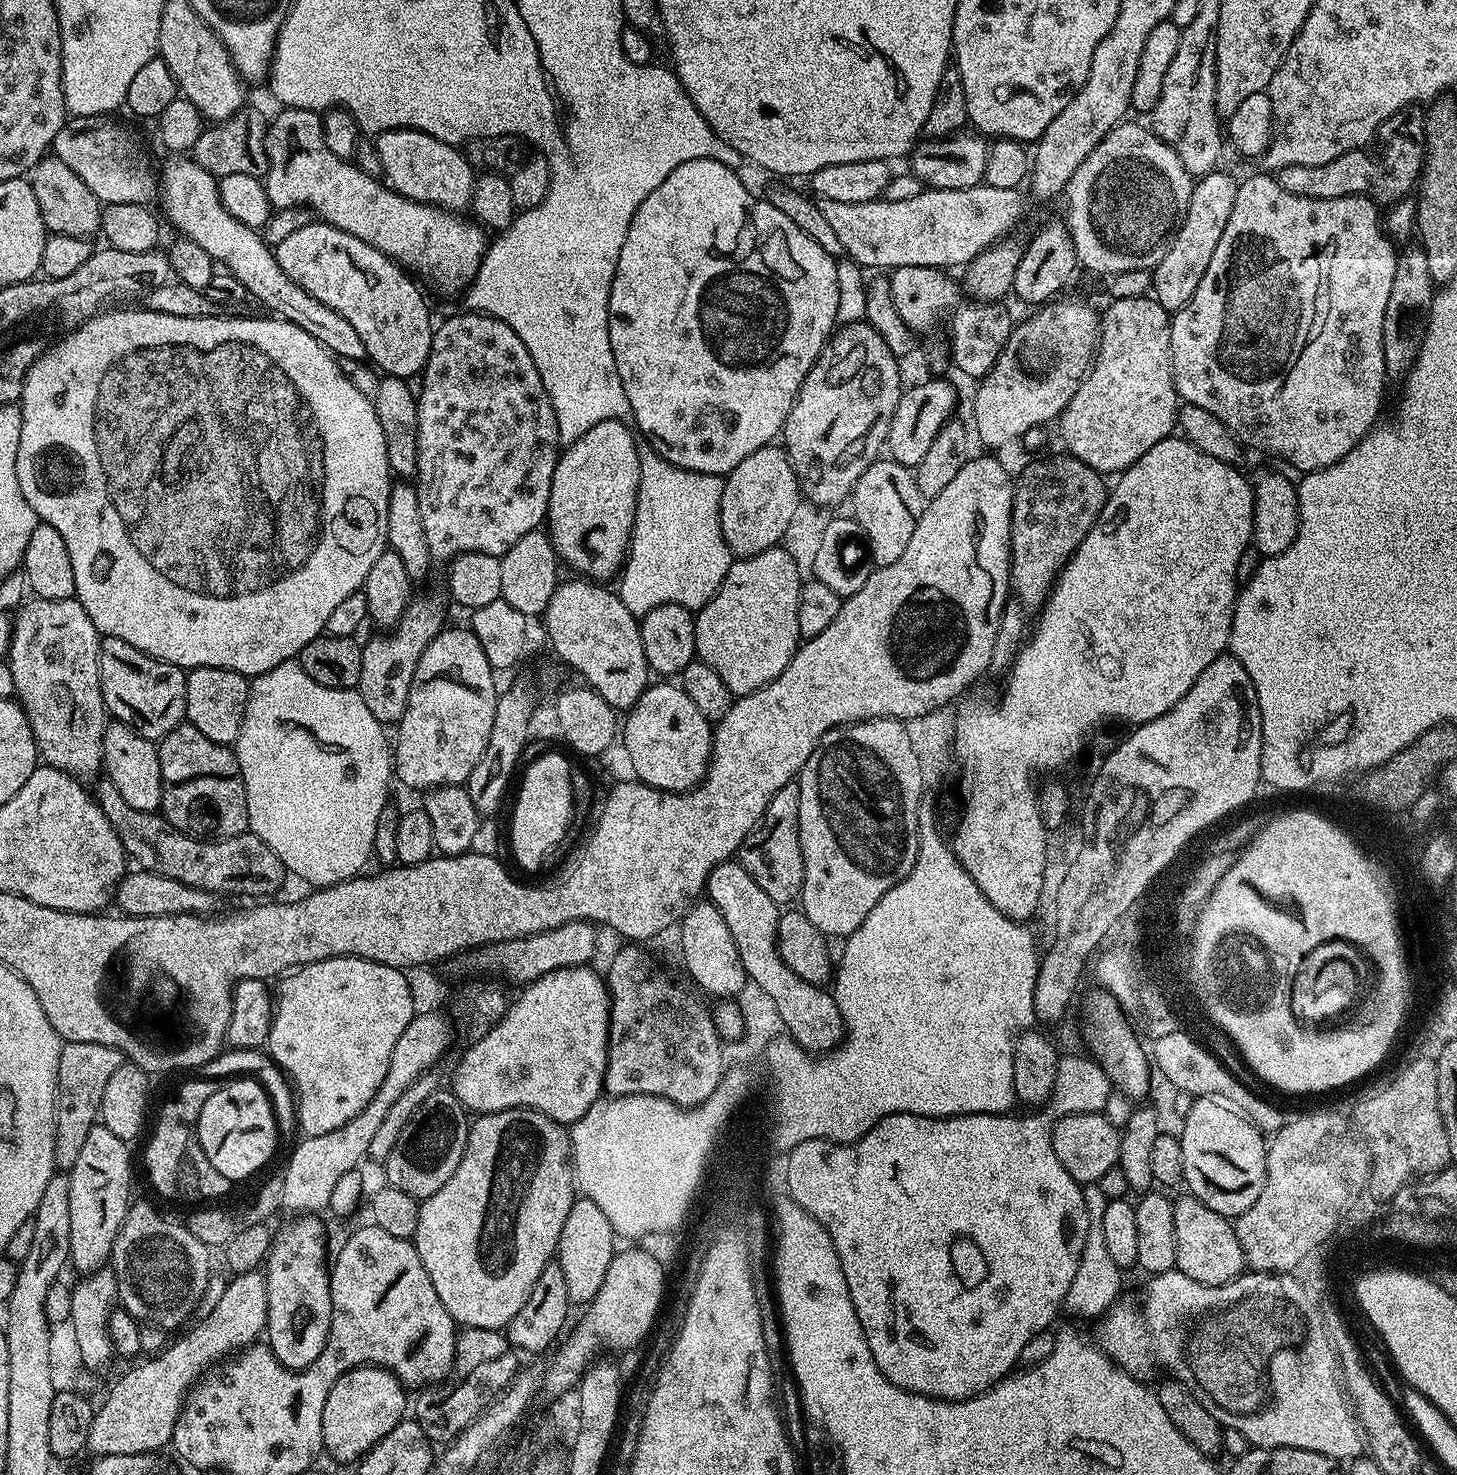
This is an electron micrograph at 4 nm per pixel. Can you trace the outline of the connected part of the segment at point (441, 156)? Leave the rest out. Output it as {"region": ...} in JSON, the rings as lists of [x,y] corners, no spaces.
{"region":[[[413,128],[381,132],[375,141],[378,158],[382,158],[383,179],[392,191],[457,214],[463,213],[471,205],[477,173],[457,145],[447,144]]]}

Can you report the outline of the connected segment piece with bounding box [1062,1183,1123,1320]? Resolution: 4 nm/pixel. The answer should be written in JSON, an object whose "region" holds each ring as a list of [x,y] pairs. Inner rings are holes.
{"region":[[[1099,1183],[1083,1185],[1083,1198],[1086,1201],[1087,1232],[1086,1243],[1082,1246],[1082,1258],[1079,1259],[1078,1271],[1074,1274],[1074,1282],[1066,1292],[1063,1309],[1076,1318],[1099,1319],[1116,1303],[1121,1295],[1122,1270],[1110,1257],[1103,1238],[1103,1211],[1108,1205]]]}

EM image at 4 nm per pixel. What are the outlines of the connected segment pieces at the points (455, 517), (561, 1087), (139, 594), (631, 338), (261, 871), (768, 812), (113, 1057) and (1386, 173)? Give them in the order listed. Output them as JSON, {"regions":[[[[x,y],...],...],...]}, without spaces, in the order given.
{"regions":[[[[464,310],[461,316],[452,316],[435,325],[432,334],[432,345],[428,361],[419,377],[418,395],[418,466],[414,477],[414,487],[418,494],[418,510],[422,510],[422,526],[426,529],[426,546],[430,550],[433,561],[451,562],[455,556],[464,552],[481,552],[491,556],[504,557],[508,550],[523,535],[539,529],[545,523],[550,502],[550,486],[554,482],[556,461],[560,459],[561,442],[558,434],[558,418],[554,414],[554,406],[542,386],[542,378],[538,378],[538,366],[534,366],[534,358],[530,358],[530,350],[526,350],[522,338],[493,316],[485,316],[471,310]]],[[[592,966],[563,968],[548,972],[523,989],[517,1000],[509,1003],[503,1016],[464,1052],[452,1072],[450,1091],[465,1110],[472,1114],[505,1112],[511,1108],[534,1108],[552,1120],[570,1126],[604,1092],[608,1061],[608,1023],[612,1001],[605,977]]],[[[137,306],[137,308],[136,308],[136,309],[132,309],[132,308],[128,308],[128,309],[126,309],[126,310],[125,310],[125,312],[107,312],[107,311],[108,311],[108,310],[104,310],[104,311],[101,311],[101,312],[100,312],[100,313],[99,313],[99,314],[97,314],[97,315],[95,315],[95,316],[93,316],[93,317],[92,317],[92,319],[91,319],[91,320],[88,320],[88,321],[87,321],[87,322],[85,322],[85,324],[83,324],[83,326],[81,326],[81,327],[80,327],[80,328],[75,328],[75,329],[74,329],[74,331],[73,331],[73,332],[70,332],[70,333],[68,333],[68,335],[67,335],[67,336],[65,336],[65,337],[63,337],[63,338],[60,338],[60,339],[57,339],[57,340],[56,340],[56,341],[55,341],[55,343],[53,343],[53,345],[52,345],[52,347],[51,347],[51,348],[49,348],[49,349],[48,349],[48,351],[47,351],[47,352],[44,352],[44,353],[43,353],[43,354],[42,354],[42,355],[40,355],[40,357],[38,357],[38,358],[37,358],[37,360],[36,360],[36,361],[34,361],[34,362],[33,362],[33,364],[32,364],[32,365],[31,365],[31,366],[30,366],[30,370],[29,370],[29,371],[28,371],[28,373],[26,373],[26,375],[25,375],[25,376],[24,376],[24,385],[23,385],[23,386],[22,386],[22,394],[21,394],[21,395],[20,395],[20,399],[19,399],[19,401],[18,401],[18,403],[19,403],[19,406],[20,406],[20,413],[21,413],[21,414],[22,414],[22,438],[18,438],[18,458],[17,458],[17,459],[16,459],[16,473],[17,473],[17,474],[18,474],[18,486],[22,486],[22,494],[23,494],[23,496],[24,496],[24,497],[25,497],[25,498],[26,498],[26,502],[30,502],[30,506],[31,506],[31,507],[32,507],[32,509],[33,509],[33,510],[34,510],[34,514],[35,514],[35,515],[36,515],[36,518],[37,518],[37,521],[40,521],[40,522],[43,522],[43,523],[45,523],[45,524],[49,524],[49,525],[50,525],[50,526],[54,526],[54,530],[58,530],[58,534],[62,534],[62,538],[63,538],[63,540],[65,540],[65,541],[66,541],[66,550],[70,550],[70,566],[74,566],[74,586],[75,586],[75,587],[76,587],[76,595],[75,595],[75,599],[77,599],[77,600],[79,600],[79,602],[80,602],[80,604],[81,604],[81,606],[83,606],[83,607],[84,607],[84,609],[85,609],[85,610],[86,610],[86,614],[90,614],[90,622],[94,622],[94,626],[95,626],[95,627],[96,627],[96,631],[97,631],[97,632],[99,632],[99,633],[100,633],[100,635],[101,635],[101,637],[106,637],[106,636],[113,636],[113,637],[114,637],[114,638],[122,638],[122,642],[130,642],[130,646],[134,646],[134,647],[135,647],[135,648],[137,648],[137,649],[138,649],[138,650],[142,650],[142,651],[143,651],[143,652],[145,652],[145,653],[146,653],[146,655],[148,655],[148,656],[152,656],[152,657],[154,657],[154,658],[155,658],[155,660],[164,660],[164,661],[166,661],[166,662],[167,662],[167,664],[173,664],[173,665],[174,665],[174,666],[178,666],[178,667],[179,667],[179,668],[182,668],[182,669],[185,669],[185,670],[191,670],[191,669],[193,669],[193,668],[201,668],[201,667],[202,667],[202,666],[218,666],[218,667],[219,667],[219,668],[225,668],[225,669],[226,669],[226,670],[234,670],[234,671],[235,671],[235,672],[240,672],[240,673],[242,673],[242,675],[244,675],[244,676],[246,676],[246,677],[249,677],[249,678],[251,678],[251,677],[254,677],[254,676],[261,676],[261,675],[262,675],[262,674],[266,674],[266,670],[274,670],[274,666],[278,666],[278,665],[279,665],[279,664],[281,664],[281,663],[282,663],[282,662],[286,662],[286,661],[287,661],[287,660],[291,660],[291,659],[293,659],[293,658],[296,658],[296,657],[299,657],[299,654],[300,654],[300,651],[301,651],[301,650],[303,650],[303,648],[305,648],[305,646],[306,646],[306,645],[307,645],[307,644],[308,644],[308,643],[310,643],[310,641],[311,641],[311,640],[313,640],[313,639],[314,639],[314,638],[318,638],[318,637],[319,637],[319,636],[321,636],[321,635],[322,635],[322,633],[323,633],[323,632],[324,632],[324,627],[325,627],[325,626],[326,626],[326,618],[330,618],[330,614],[331,614],[331,612],[333,612],[333,610],[334,610],[334,609],[335,609],[335,608],[337,608],[337,607],[338,607],[338,605],[340,605],[340,604],[341,604],[341,602],[343,602],[343,601],[344,601],[344,599],[346,599],[346,598],[350,598],[350,594],[354,594],[354,593],[355,593],[355,592],[359,592],[359,591],[361,591],[361,589],[363,589],[363,586],[364,586],[364,583],[365,583],[365,582],[366,582],[366,574],[370,574],[370,566],[374,566],[374,562],[375,562],[375,560],[376,560],[376,559],[378,559],[378,554],[382,554],[382,553],[383,553],[383,552],[385,552],[385,551],[386,551],[386,545],[387,545],[387,542],[388,542],[388,535],[387,535],[387,534],[386,534],[386,518],[387,518],[387,517],[388,517],[388,507],[389,507],[389,506],[390,506],[390,490],[391,490],[391,489],[392,489],[392,486],[393,486],[393,483],[394,483],[394,477],[393,477],[393,475],[392,475],[392,467],[391,467],[391,466],[390,466],[390,462],[389,462],[389,461],[388,461],[388,459],[387,459],[387,458],[386,458],[386,434],[382,434],[382,425],[381,425],[381,424],[380,424],[380,423],[378,423],[378,414],[377,414],[377,413],[376,413],[376,411],[375,411],[375,410],[374,410],[374,406],[373,406],[373,405],[372,405],[372,402],[371,402],[371,399],[370,399],[370,396],[369,396],[369,393],[368,393],[368,392],[367,392],[367,391],[366,391],[366,392],[365,392],[365,393],[364,393],[364,392],[363,392],[363,390],[362,390],[362,389],[360,389],[360,388],[359,388],[359,386],[358,386],[358,385],[356,385],[356,384],[355,384],[355,382],[354,382],[354,381],[352,381],[352,380],[351,380],[351,378],[350,378],[350,377],[348,377],[348,376],[347,376],[347,374],[346,374],[346,373],[344,373],[344,372],[343,372],[343,370],[342,370],[342,369],[340,369],[340,367],[342,367],[342,364],[341,364],[341,361],[340,361],[340,360],[339,360],[339,359],[337,359],[337,357],[335,357],[335,356],[333,356],[333,355],[332,355],[332,353],[330,353],[330,352],[328,352],[328,351],[326,351],[326,349],[325,349],[325,348],[324,348],[324,347],[322,347],[322,345],[320,345],[320,344],[319,344],[319,342],[317,342],[317,340],[315,340],[315,339],[314,339],[314,338],[310,338],[310,334],[306,334],[306,330],[302,330],[302,326],[294,326],[294,325],[293,325],[293,324],[291,324],[291,323],[290,323],[290,322],[289,322],[289,321],[288,321],[288,320],[281,320],[281,319],[279,319],[279,318],[268,318],[268,319],[272,319],[272,320],[263,320],[263,318],[262,318],[262,317],[260,317],[260,316],[232,316],[232,315],[236,315],[236,314],[217,314],[217,315],[214,315],[214,316],[199,316],[199,317],[198,317],[198,318],[174,318],[174,314],[158,314],[158,313],[157,313],[157,312],[149,312],[149,311],[147,311],[147,310],[145,310],[145,309],[144,309],[144,308],[143,308],[143,307],[140,307],[140,306]]],[[[694,158],[694,162],[682,162],[678,170],[673,170],[670,178],[666,178],[666,182],[662,182],[662,186],[658,186],[658,190],[654,190],[642,206],[638,206],[630,222],[626,242],[622,242],[622,254],[618,254],[608,303],[610,350],[614,350],[618,378],[622,378],[622,390],[626,390],[626,398],[630,398],[631,419],[636,420],[638,432],[640,427],[639,435],[652,445],[662,459],[674,466],[721,478],[732,472],[742,458],[750,458],[754,450],[765,448],[781,435],[806,374],[810,374],[820,351],[838,324],[836,315],[840,284],[837,261],[763,195],[755,196],[740,181],[740,174],[737,169],[722,166],[722,162],[714,158]]],[[[101,779],[101,784],[94,788],[94,796],[106,818],[114,826],[118,838],[122,842],[125,853],[137,860],[139,867],[145,872],[163,874],[166,878],[174,878],[174,882],[182,882],[186,886],[194,886],[198,890],[224,896],[260,896],[256,898],[272,898],[286,877],[284,864],[262,842],[262,838],[253,832],[246,831],[237,836],[223,838],[201,838],[188,836],[178,831],[160,812],[143,812],[134,810],[127,802],[122,802],[122,794],[114,790],[114,782]]],[[[793,782],[782,786],[774,798],[770,798],[770,806],[762,814],[754,829],[738,853],[738,863],[770,894],[770,898],[778,906],[788,904],[799,897],[804,885],[804,859],[800,845],[800,827],[798,826],[798,802],[800,801],[800,785]]],[[[67,1042],[61,1047],[58,1062],[58,1082],[56,1083],[56,1137],[54,1138],[54,1158],[60,1170],[71,1170],[74,1162],[78,1162],[78,1153],[90,1135],[90,1130],[98,1122],[102,1094],[106,1094],[106,1082],[110,1082],[110,1074],[118,1070],[126,1062],[126,1057],[116,1048],[102,1046],[98,1042]]],[[[1419,107],[1403,108],[1380,127],[1380,153],[1377,156],[1371,156],[1368,150],[1347,152],[1334,158],[1334,162],[1326,162],[1322,166],[1286,166],[1275,173],[1275,178],[1282,190],[1290,190],[1290,194],[1298,194],[1302,198],[1366,196],[1380,206],[1397,204],[1411,193],[1408,192],[1411,188],[1413,191],[1417,187],[1424,170],[1425,119],[1425,113]]]]}

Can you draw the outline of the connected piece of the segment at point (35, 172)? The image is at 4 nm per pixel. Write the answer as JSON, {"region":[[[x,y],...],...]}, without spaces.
{"region":[[[48,154],[43,160],[39,160],[32,167],[30,183],[34,190],[34,198],[38,198],[42,222],[49,233],[92,238],[100,232],[102,203],[91,193],[86,183],[82,182],[82,179],[78,178],[57,156]]]}

